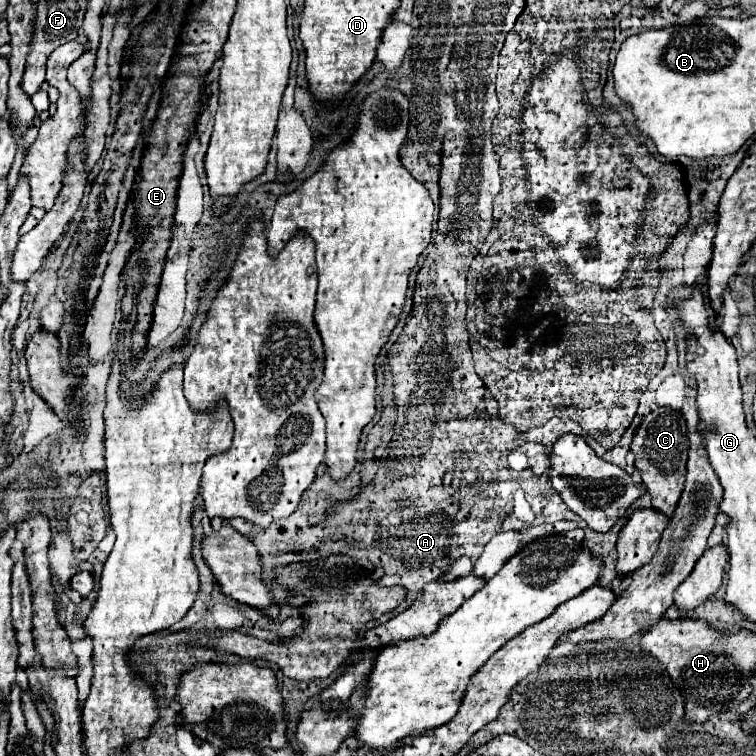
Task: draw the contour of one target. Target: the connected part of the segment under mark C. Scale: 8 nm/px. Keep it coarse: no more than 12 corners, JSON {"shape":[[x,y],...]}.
{"shape":[[659,407],[631,451],[653,509],[671,519],[685,483],[687,425]]}

